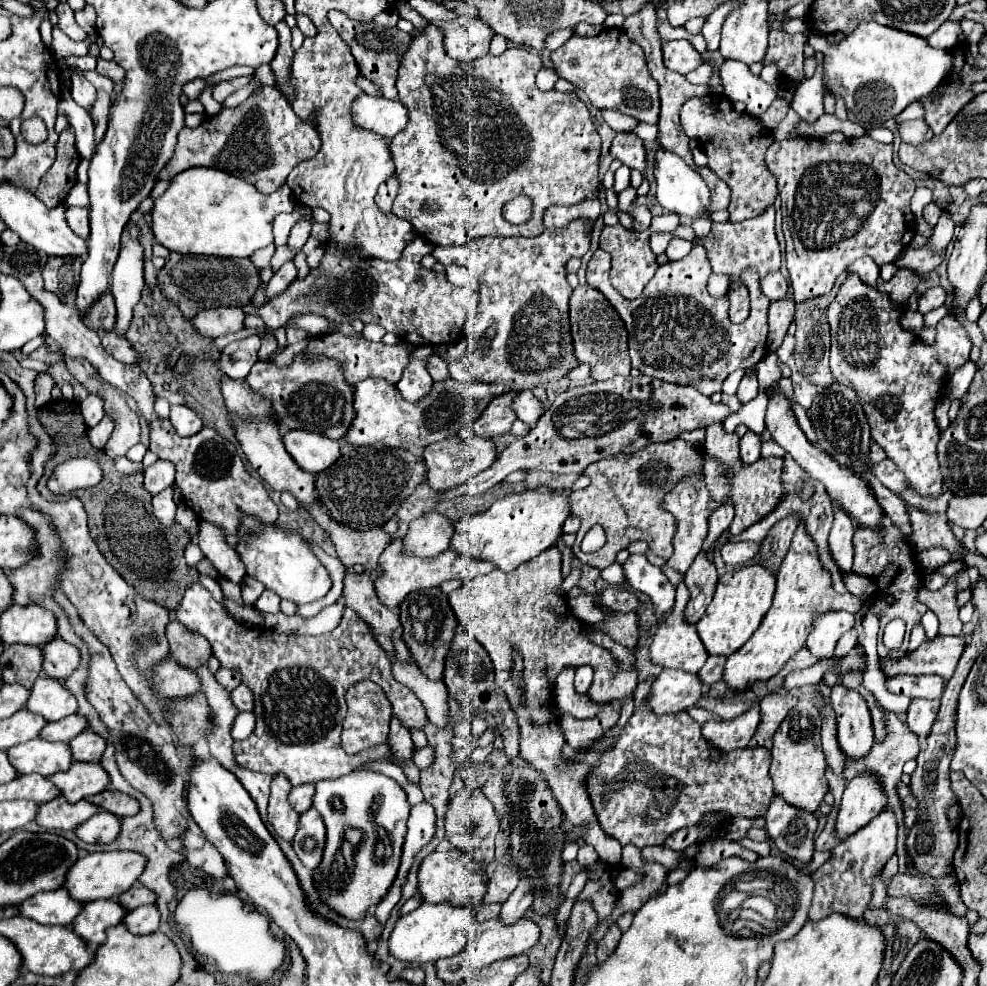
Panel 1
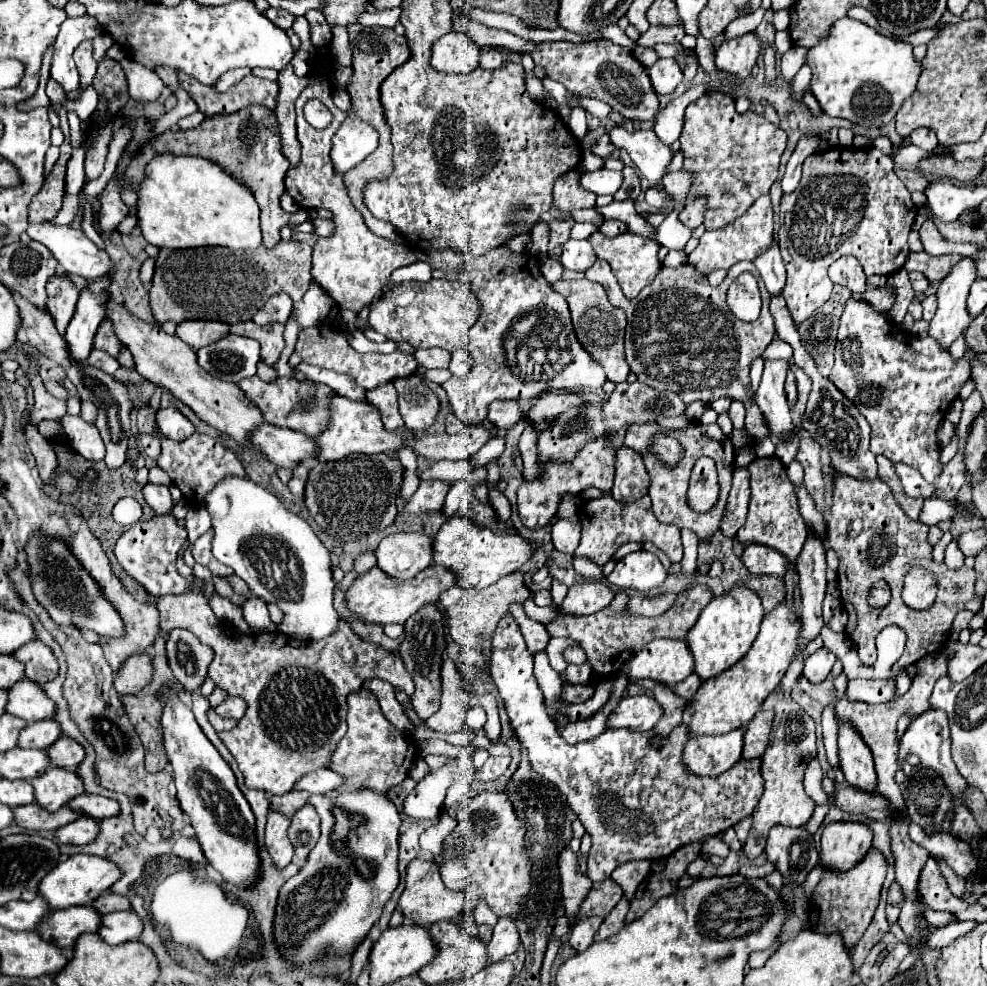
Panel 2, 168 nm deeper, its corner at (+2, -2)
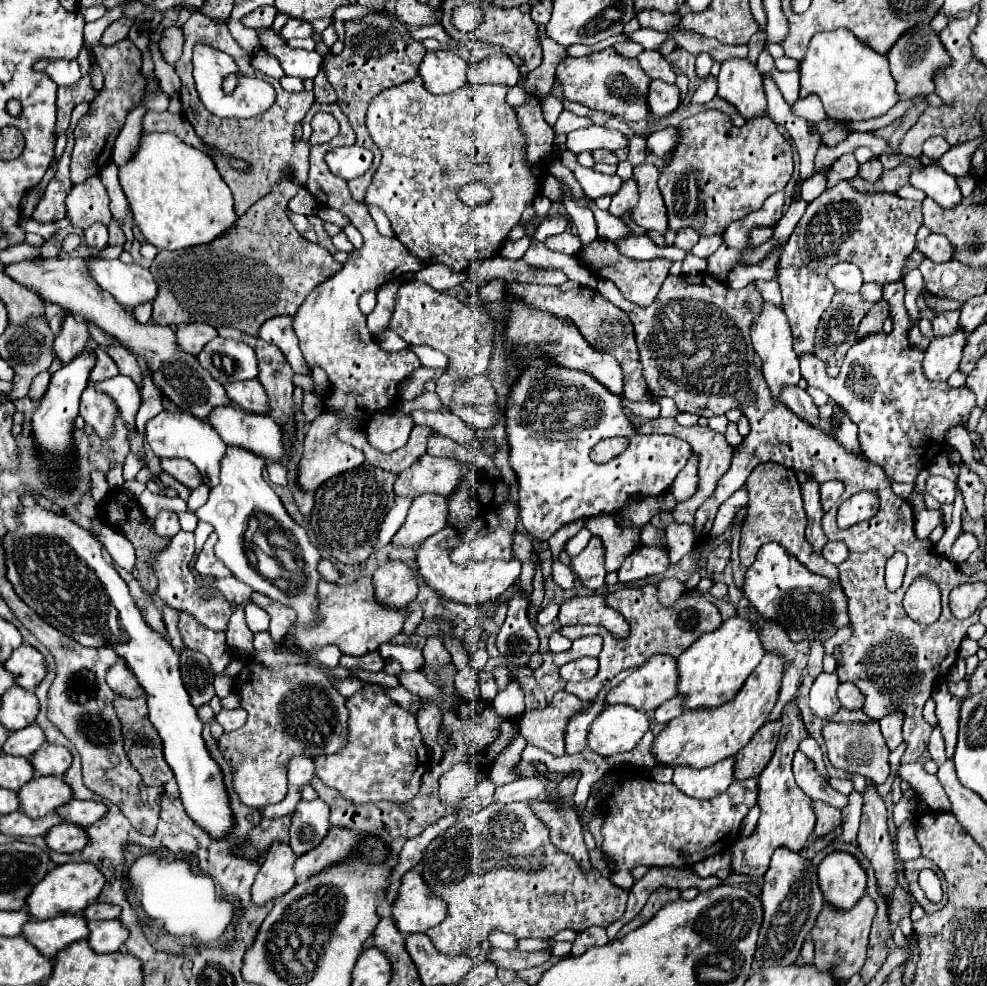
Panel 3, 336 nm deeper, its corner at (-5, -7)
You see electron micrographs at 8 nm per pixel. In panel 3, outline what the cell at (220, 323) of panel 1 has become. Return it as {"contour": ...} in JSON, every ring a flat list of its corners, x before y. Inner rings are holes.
{"contour":[[180,324,176,330,178,346,184,352,194,354,194,356,198,356,200,350,216,336,218,336,216,328,212,328,208,324]]}

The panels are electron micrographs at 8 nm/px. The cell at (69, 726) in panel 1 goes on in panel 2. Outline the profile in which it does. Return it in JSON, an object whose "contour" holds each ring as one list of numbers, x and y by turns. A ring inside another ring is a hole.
{"contour":[[45,719,23,727,17,745,23,749,47,749,49,745,53,745,53,741,57,741,57,737,61,737,59,725,51,719]]}

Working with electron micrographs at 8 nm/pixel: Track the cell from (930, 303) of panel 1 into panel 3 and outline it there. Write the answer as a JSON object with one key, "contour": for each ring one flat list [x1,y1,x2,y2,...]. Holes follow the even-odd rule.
{"contour":[[958,310,936,314,936,318,932,320,934,336,946,336,946,334,952,334,952,332,958,328,958,314,960,314]]}

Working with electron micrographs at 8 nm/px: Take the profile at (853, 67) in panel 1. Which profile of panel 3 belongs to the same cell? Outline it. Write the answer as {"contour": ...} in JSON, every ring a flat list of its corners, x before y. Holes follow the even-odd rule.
{"contour":[[832,30,832,32,816,34,810,40,808,52,804,60,800,62,798,72,800,72,800,96,808,96,810,92,818,94,824,104,826,114,842,122,870,120,870,118,884,116,900,100,900,94,896,94,896,80,892,78,890,68,888,68,886,54,876,54,876,50,868,50,868,46,864,46,864,42,860,42,852,34,852,30]]}

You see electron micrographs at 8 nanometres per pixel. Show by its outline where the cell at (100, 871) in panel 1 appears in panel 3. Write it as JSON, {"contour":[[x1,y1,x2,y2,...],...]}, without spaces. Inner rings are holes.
{"contour":[[90,862,82,864,60,864,52,872,46,874,42,882,38,882,28,896,28,912,34,920,48,920,64,914,80,914,92,902,98,900,102,888,106,884,106,876]]}

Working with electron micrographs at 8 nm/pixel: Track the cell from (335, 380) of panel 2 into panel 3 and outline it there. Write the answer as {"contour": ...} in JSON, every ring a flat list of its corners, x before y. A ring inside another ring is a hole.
{"contour":[[292,316,270,318,268,322,264,322,264,326,260,326,260,338,276,344,284,352,286,360,290,362,296,374,310,374,310,366,304,362,296,332,292,330]]}

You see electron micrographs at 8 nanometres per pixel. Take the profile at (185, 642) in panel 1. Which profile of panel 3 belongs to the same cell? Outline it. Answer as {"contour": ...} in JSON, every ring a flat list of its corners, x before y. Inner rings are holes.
{"contour":[[184,648,180,652,180,672,194,708,212,700,214,672,210,670,210,662,208,658,204,658,204,654,200,654,198,650]]}

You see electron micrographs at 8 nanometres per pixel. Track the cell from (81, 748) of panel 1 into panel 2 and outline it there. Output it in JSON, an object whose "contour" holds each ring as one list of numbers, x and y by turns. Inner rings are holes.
{"contour":[[59,737,49,749,47,749,49,761,55,767,63,767,73,771,73,767,77,767,83,761,83,747,79,743,75,743,69,737]]}

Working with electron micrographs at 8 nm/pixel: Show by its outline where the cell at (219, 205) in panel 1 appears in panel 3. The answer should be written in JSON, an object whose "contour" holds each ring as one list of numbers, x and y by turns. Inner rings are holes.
{"contour":[[142,134,142,146,134,154,134,158,120,166,120,186,128,198,128,204,134,212,134,222,144,234,144,238,156,246,158,250,182,250,200,244,208,244,220,234,226,234,236,222,238,216,234,212,234,198,228,184,222,180,220,172,212,158,204,152,182,142,176,134]]}

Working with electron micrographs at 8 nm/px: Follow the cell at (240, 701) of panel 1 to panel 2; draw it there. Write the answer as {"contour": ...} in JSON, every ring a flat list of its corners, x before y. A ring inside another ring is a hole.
{"contour":[[227,697,221,705,215,707,217,715,227,717,227,719,241,719,245,715,245,709,247,709,247,705,241,697,239,699,237,697]]}

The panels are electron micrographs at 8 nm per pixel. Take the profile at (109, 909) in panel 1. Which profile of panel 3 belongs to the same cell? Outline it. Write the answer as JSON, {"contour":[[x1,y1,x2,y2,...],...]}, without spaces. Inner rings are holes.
{"contour":[[84,914,58,916,42,922,32,920,24,926,22,934,38,948,40,954,44,954,46,958,56,958,56,954,64,950,64,946,88,938,88,922]]}

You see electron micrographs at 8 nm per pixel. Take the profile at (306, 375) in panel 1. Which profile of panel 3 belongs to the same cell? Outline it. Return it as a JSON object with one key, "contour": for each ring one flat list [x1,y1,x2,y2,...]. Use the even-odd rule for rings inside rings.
{"contour":[[258,378,244,380,244,382,232,382,232,384,226,384,224,388,230,400,242,410,250,414,270,414,270,402]]}

